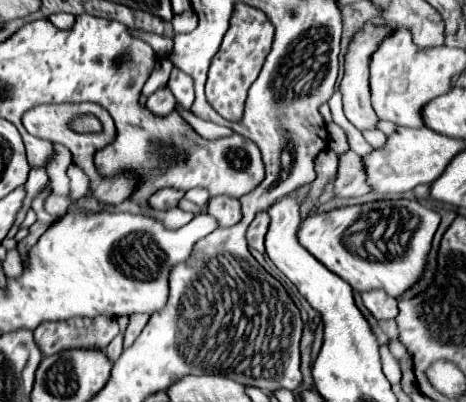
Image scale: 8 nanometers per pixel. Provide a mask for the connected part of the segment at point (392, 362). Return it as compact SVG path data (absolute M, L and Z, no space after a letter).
M388 346L380 348L380 356L382 356L382 368L388 380L402 380L402 370L400 370L400 362L390 354Z

